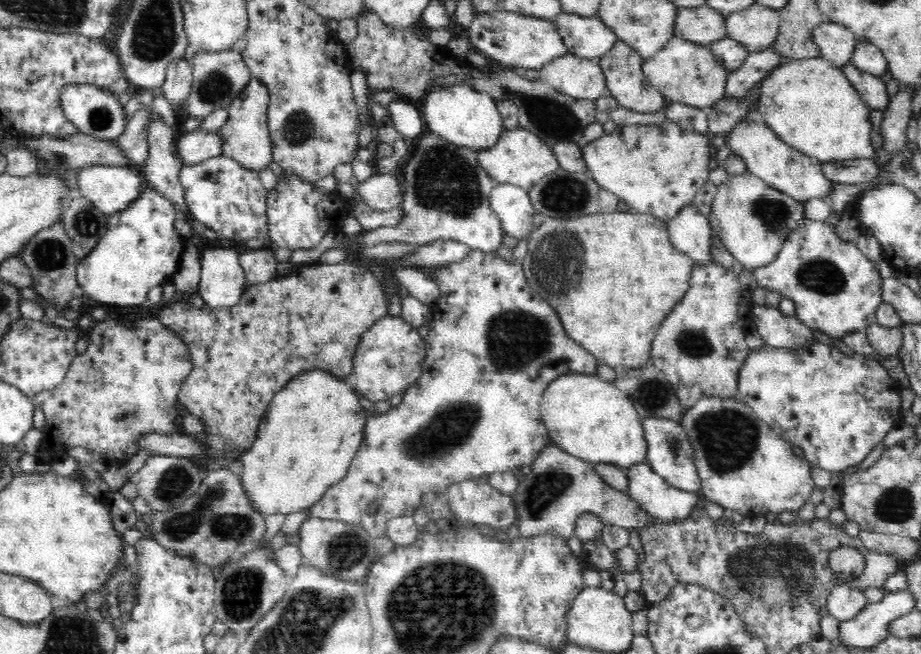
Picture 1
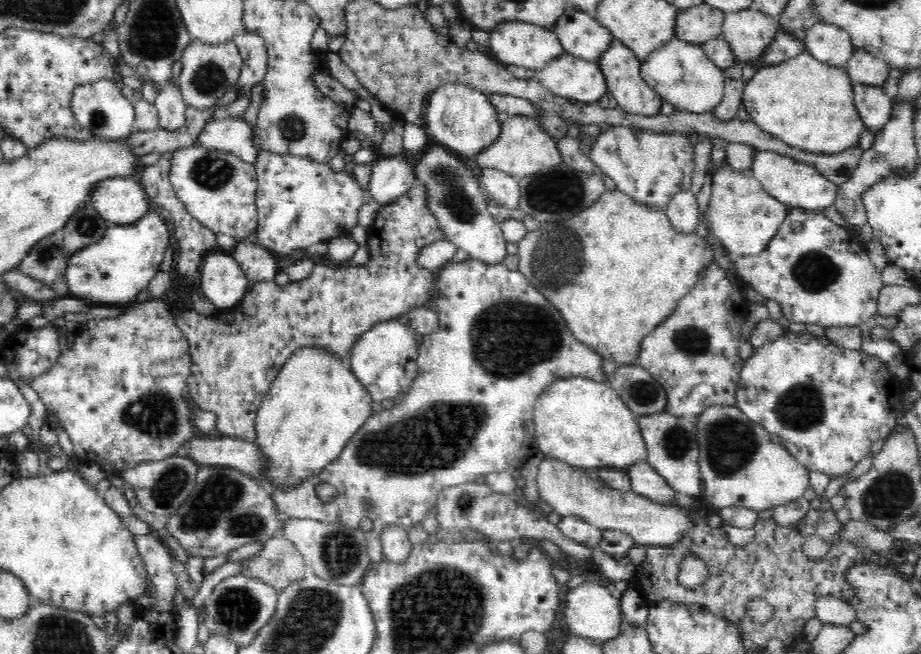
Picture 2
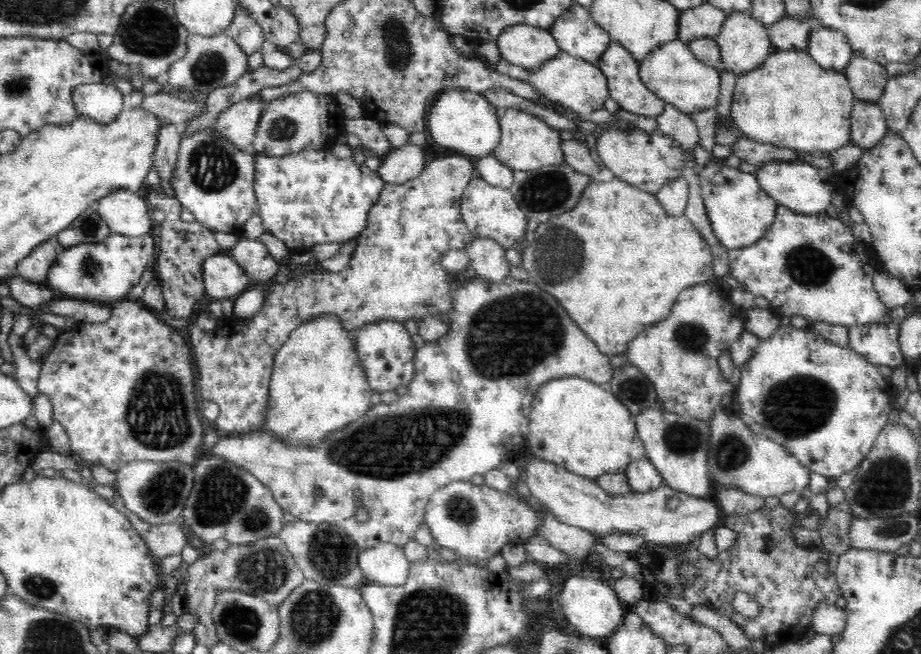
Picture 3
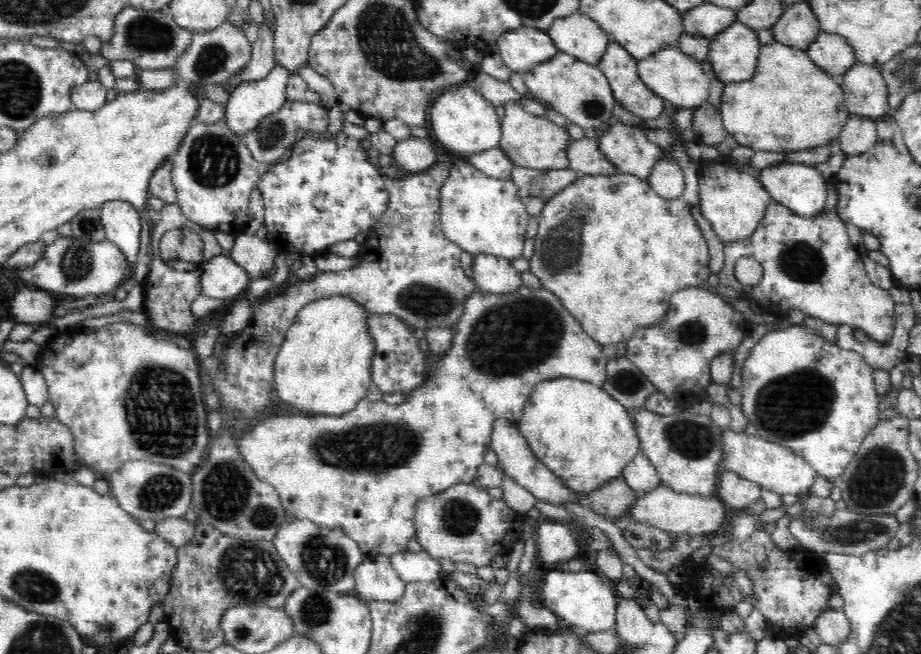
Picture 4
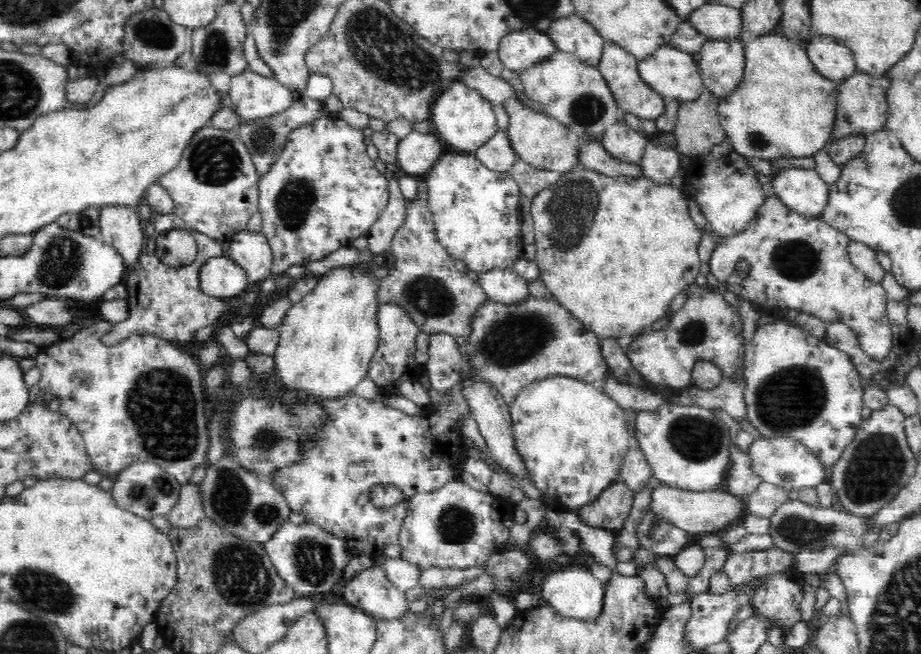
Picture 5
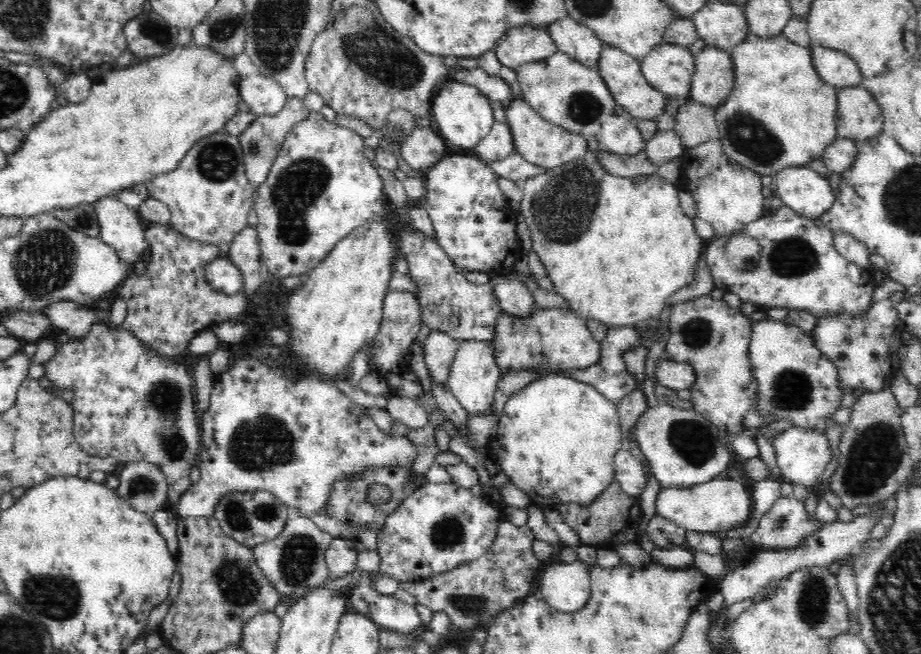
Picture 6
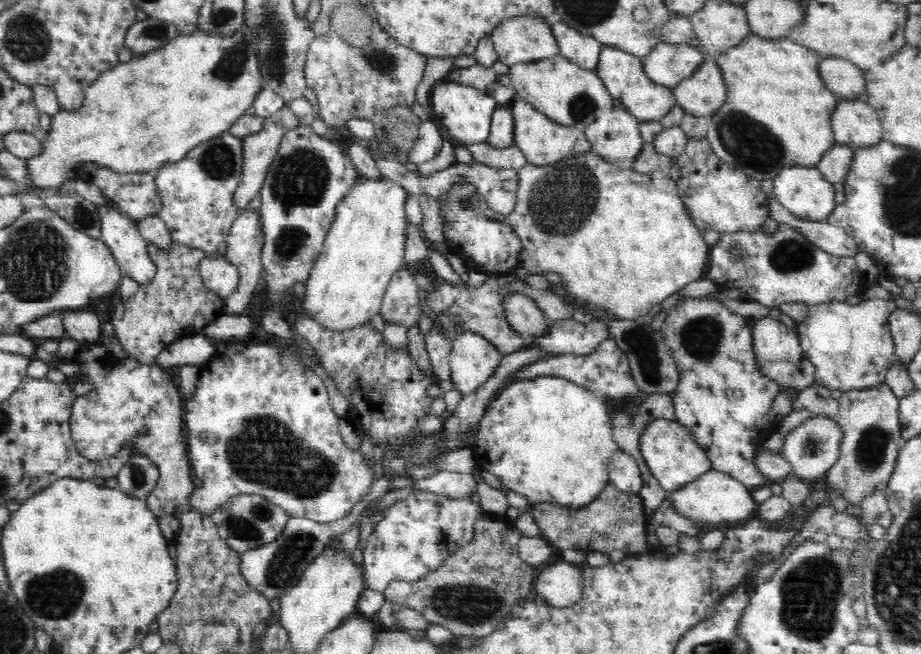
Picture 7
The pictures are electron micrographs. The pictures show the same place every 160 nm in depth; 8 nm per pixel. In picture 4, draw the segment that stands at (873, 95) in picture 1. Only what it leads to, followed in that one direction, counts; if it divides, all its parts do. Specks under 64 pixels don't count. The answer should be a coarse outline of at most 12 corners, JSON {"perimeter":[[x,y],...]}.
{"perimeter":[[849,115],[839,134],[841,151],[859,155],[877,140],[878,122]]}

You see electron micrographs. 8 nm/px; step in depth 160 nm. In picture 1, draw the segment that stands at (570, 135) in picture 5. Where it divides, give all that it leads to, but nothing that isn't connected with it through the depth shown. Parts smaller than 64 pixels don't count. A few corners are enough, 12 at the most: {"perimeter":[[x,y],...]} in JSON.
{"perimeter":[[520,126],[476,153],[499,184],[528,192],[560,168],[548,143]]}

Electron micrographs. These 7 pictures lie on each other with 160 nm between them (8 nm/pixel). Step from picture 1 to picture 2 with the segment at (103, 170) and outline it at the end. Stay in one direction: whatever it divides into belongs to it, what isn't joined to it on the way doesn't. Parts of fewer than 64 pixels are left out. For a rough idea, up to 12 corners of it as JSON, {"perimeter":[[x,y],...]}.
{"perimeter":[[134,178],[96,183],[89,201],[110,224],[131,227],[149,211]]}

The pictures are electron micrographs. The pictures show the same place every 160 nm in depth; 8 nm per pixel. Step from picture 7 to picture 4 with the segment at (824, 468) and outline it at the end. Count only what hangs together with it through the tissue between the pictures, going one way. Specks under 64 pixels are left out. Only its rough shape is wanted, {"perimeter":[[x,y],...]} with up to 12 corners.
{"perimeter":[[746,431],[723,432],[721,470],[762,489],[802,494],[804,457]]}

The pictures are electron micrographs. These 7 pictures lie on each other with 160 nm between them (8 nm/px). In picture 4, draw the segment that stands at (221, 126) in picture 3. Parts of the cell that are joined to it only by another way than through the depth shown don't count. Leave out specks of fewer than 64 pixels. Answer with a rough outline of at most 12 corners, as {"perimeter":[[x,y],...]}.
{"perimeter":[[288,69],[242,82],[225,104],[224,124],[239,136],[287,101]]}

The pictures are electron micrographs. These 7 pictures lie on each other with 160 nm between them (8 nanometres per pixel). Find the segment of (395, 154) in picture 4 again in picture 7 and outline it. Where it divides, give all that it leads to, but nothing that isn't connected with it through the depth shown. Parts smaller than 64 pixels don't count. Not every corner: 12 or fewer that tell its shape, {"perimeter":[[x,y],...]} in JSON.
{"perimeter":[[432,121],[418,124],[408,152],[410,163],[432,160],[442,148],[442,134]]}

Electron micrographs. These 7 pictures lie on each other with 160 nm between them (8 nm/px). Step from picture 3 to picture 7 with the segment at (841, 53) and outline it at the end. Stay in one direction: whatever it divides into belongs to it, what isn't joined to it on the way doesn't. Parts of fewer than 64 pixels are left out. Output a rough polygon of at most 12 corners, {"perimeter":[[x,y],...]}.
{"perimeter":[[823,57],[820,76],[838,100],[864,97],[862,69]]}

